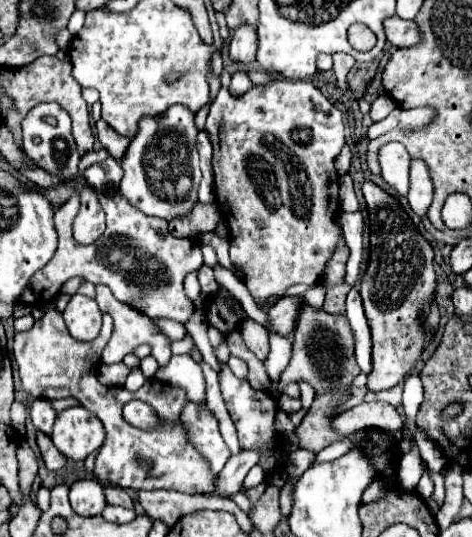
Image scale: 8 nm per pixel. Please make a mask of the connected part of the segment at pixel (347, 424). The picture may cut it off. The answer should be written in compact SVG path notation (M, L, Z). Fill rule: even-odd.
M382 402L362 403L342 414L336 414L332 420L332 428L340 436L354 434L372 426L381 430L402 430L403 425L403 419L397 410Z

